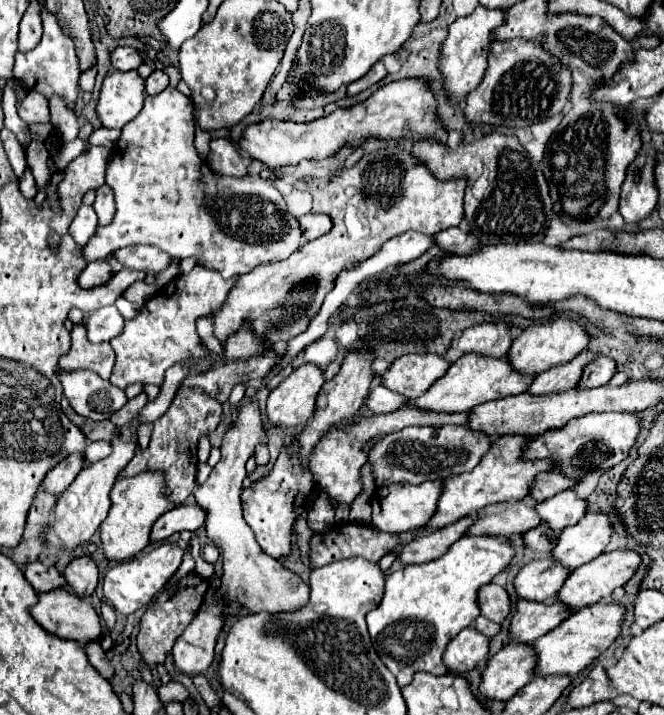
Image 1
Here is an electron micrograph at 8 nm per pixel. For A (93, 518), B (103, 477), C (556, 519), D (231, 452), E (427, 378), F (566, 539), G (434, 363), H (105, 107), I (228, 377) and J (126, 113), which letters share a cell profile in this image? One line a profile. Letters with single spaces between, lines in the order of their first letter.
A B
C
D
E G
F
H J
I

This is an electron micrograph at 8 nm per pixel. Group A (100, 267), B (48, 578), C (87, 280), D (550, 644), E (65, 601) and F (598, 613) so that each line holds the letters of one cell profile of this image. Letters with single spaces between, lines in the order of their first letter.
A C
B
D F
E

